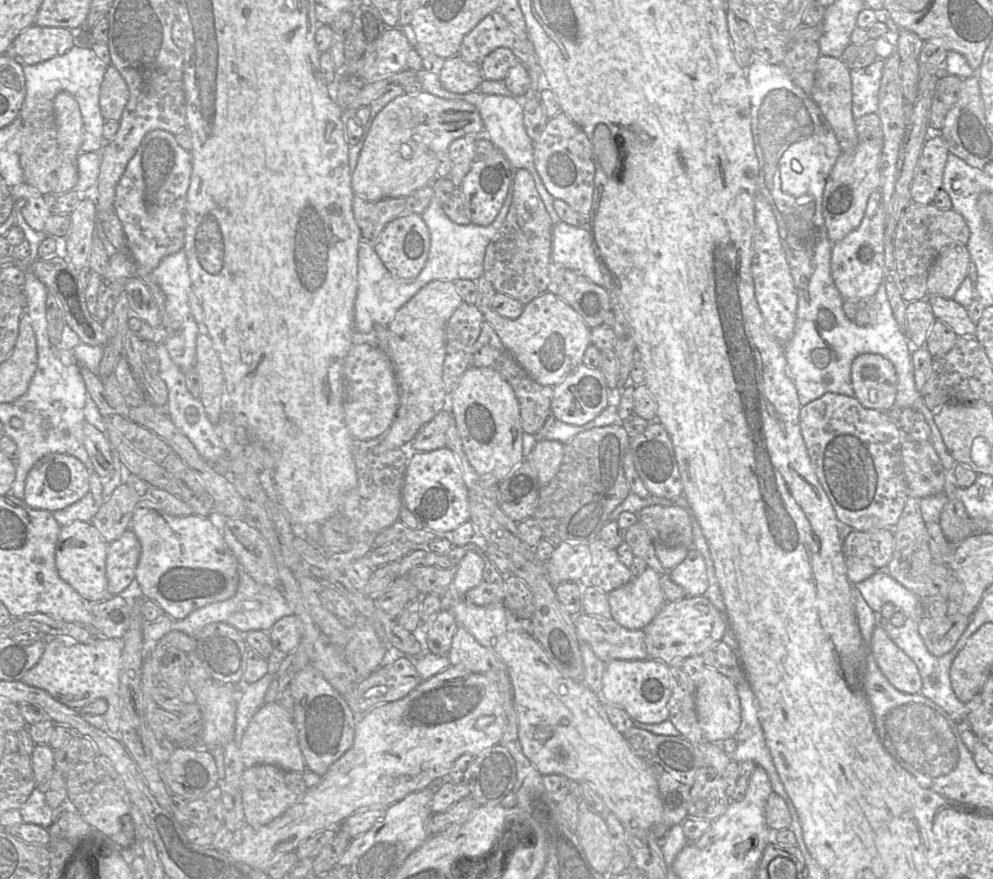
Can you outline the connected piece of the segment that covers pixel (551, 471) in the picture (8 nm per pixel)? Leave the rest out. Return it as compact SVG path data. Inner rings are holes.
M542 439L525 458L536 470L540 487L546 486L557 474L563 459L564 444Z

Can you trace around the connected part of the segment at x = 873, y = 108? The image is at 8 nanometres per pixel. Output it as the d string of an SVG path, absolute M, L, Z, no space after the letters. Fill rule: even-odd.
M876 59L867 67L850 70L852 115L854 120L878 111L878 92L884 60Z

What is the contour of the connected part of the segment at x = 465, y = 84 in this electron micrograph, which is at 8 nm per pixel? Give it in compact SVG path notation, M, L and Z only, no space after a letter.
M454 55L444 61L439 79L446 90L465 94L478 90L484 77L480 65L468 63L461 56Z

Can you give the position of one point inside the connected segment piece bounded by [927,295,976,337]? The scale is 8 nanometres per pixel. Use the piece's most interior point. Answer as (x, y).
(947, 310)

